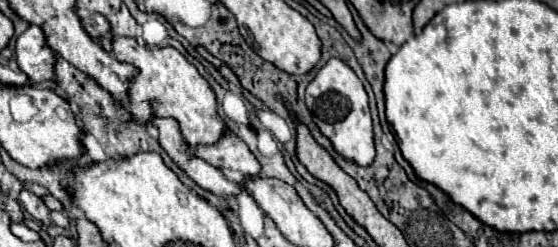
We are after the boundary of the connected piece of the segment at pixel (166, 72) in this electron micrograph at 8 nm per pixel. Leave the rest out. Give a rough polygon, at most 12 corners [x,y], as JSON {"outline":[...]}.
{"outline":[[113,38],[139,70],[125,108],[135,122],[175,118],[189,148],[225,132],[213,90],[181,52]]}

